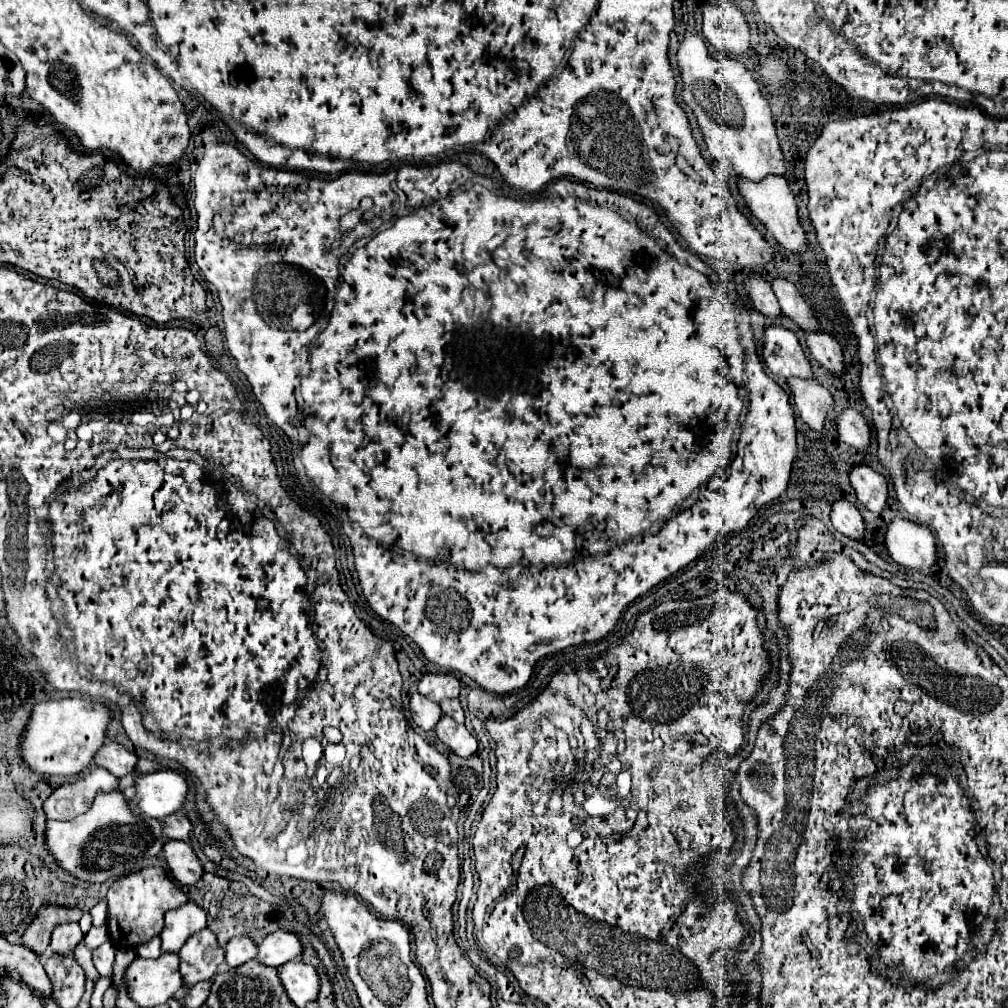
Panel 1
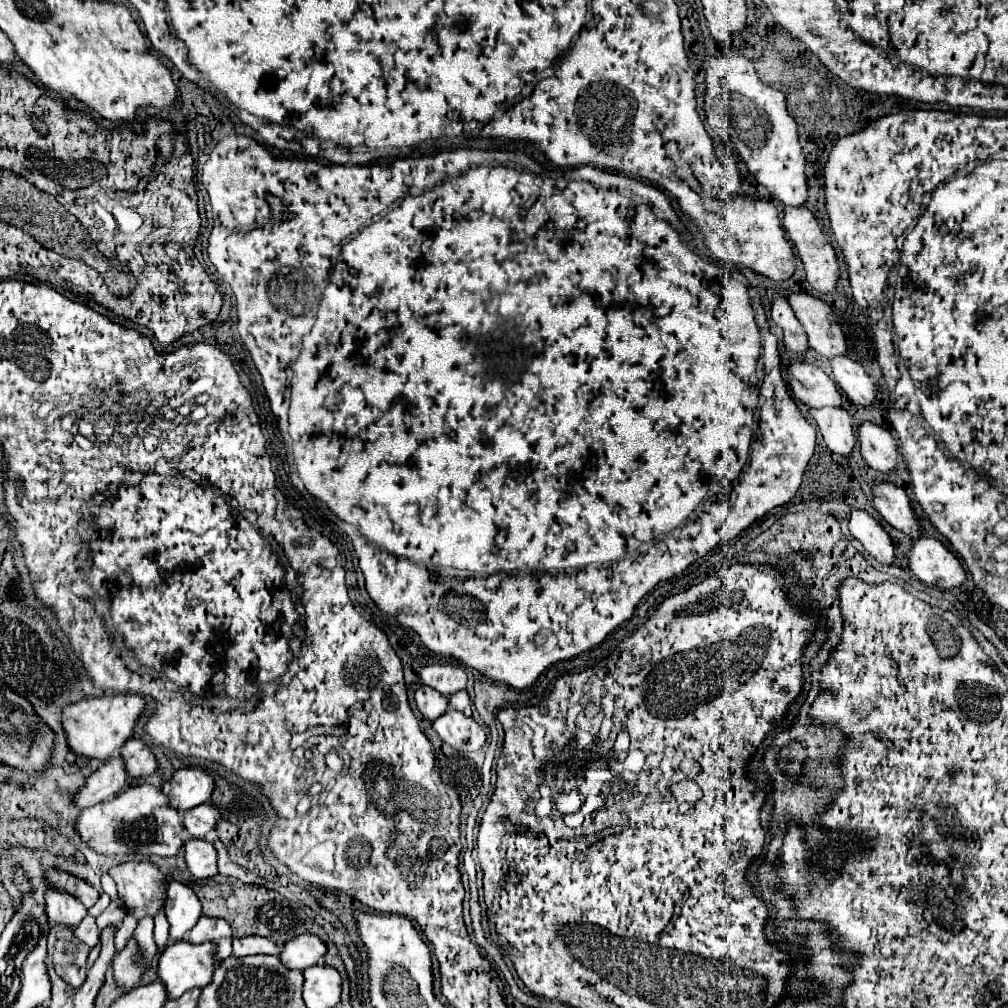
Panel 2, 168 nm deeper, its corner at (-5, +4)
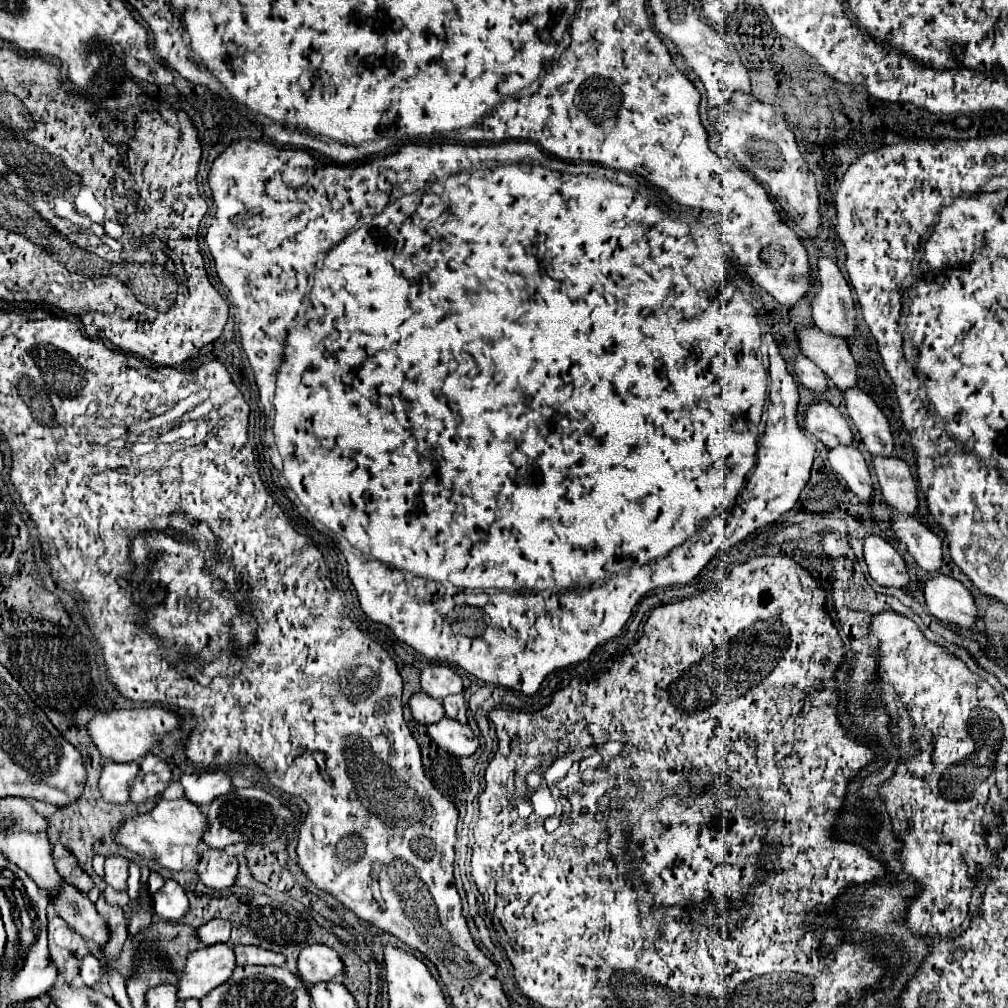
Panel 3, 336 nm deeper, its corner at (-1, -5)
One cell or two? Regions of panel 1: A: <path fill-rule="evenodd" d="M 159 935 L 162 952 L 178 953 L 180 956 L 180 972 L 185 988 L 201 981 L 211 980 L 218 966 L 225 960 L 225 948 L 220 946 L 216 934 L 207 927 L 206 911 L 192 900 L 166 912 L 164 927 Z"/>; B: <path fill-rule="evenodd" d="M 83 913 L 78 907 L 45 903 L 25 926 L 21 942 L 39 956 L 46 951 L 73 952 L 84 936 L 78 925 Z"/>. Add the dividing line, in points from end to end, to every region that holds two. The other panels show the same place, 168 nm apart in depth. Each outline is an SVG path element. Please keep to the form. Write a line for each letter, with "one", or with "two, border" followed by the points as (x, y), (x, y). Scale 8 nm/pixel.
A: two, border (206, 926), (193, 932), (183, 942), (178, 953)
B: two, border (77, 922), (60, 921), (56, 924), (51, 929), (48, 950)

